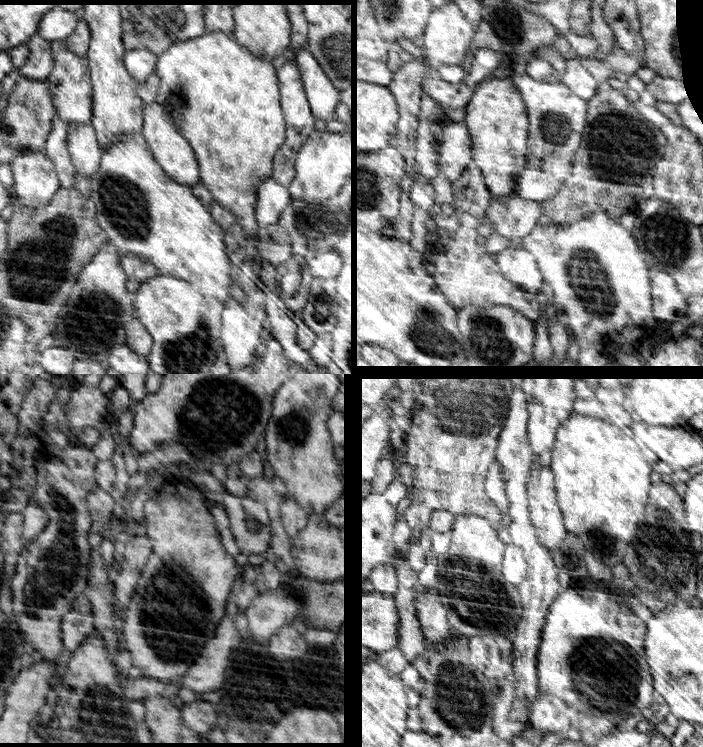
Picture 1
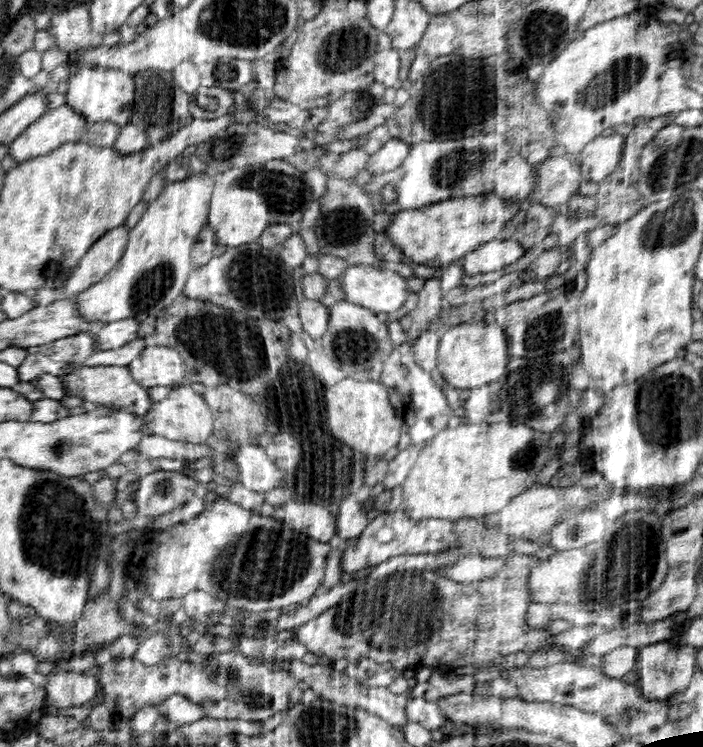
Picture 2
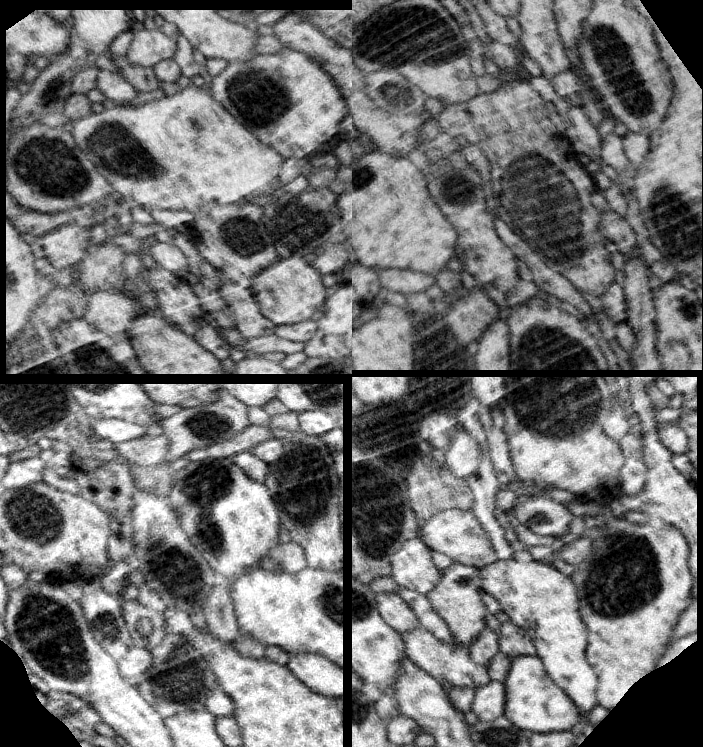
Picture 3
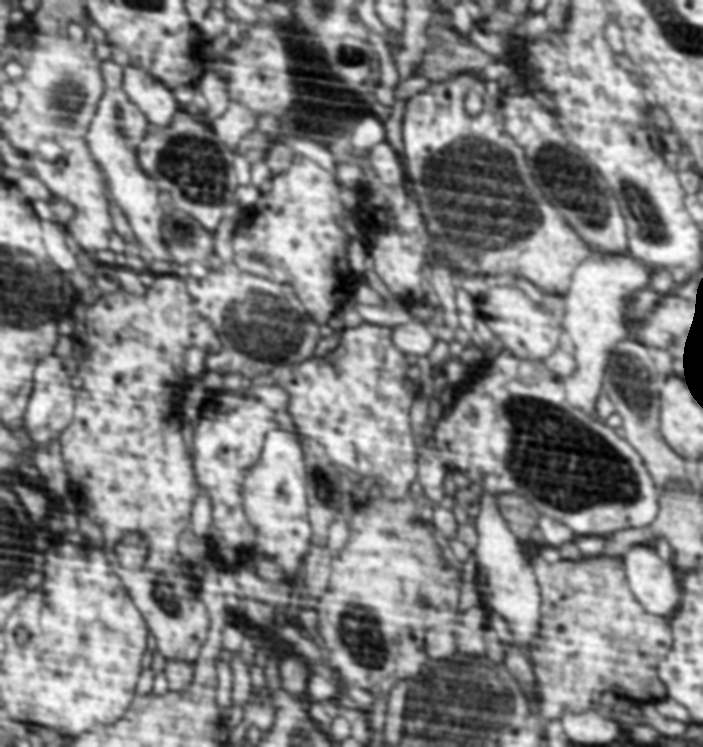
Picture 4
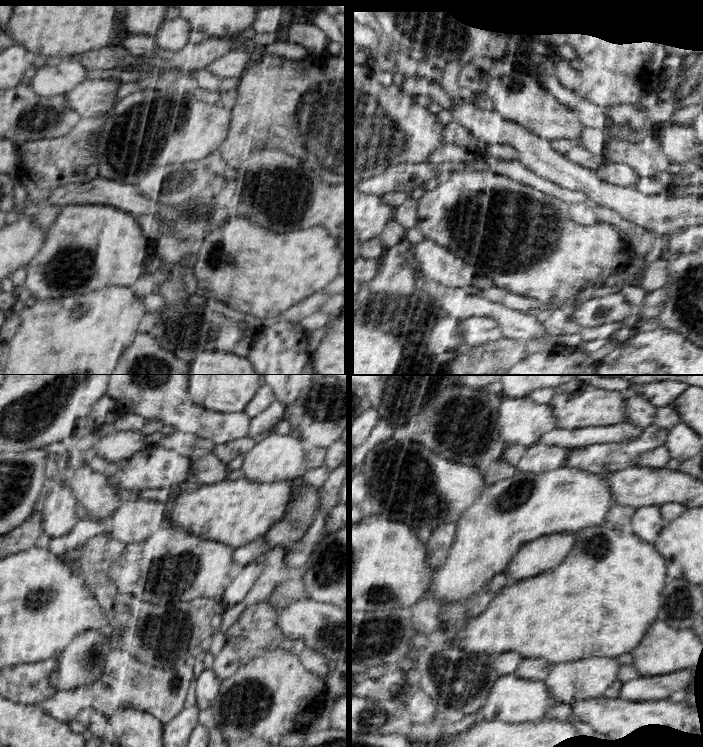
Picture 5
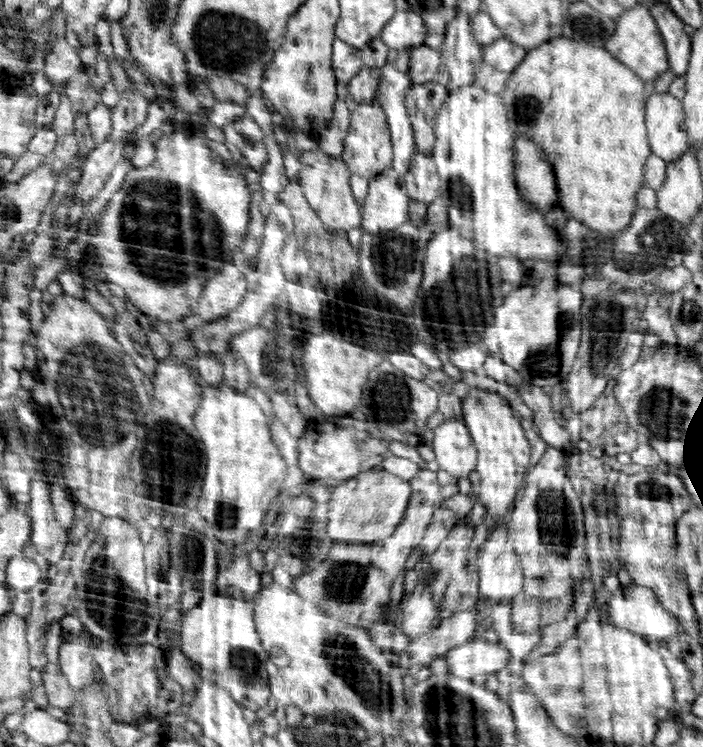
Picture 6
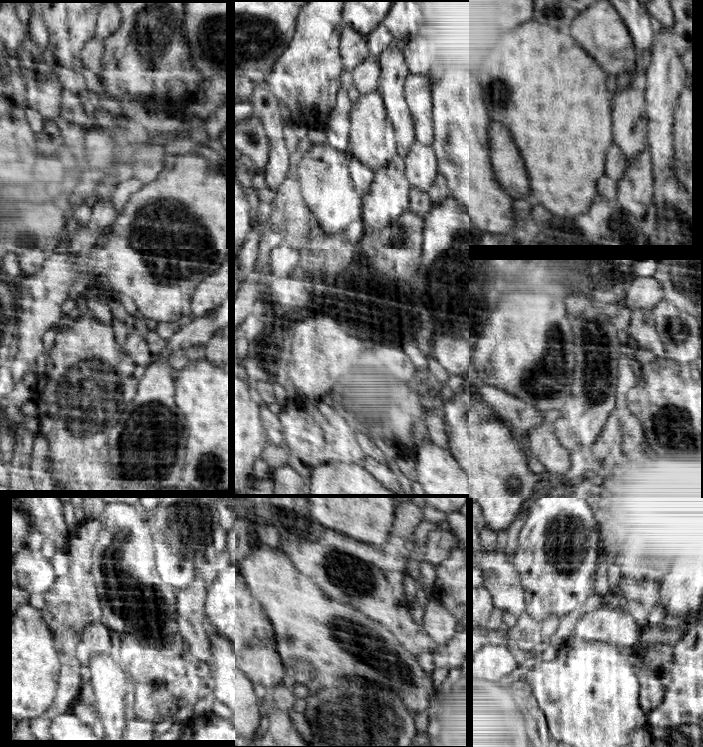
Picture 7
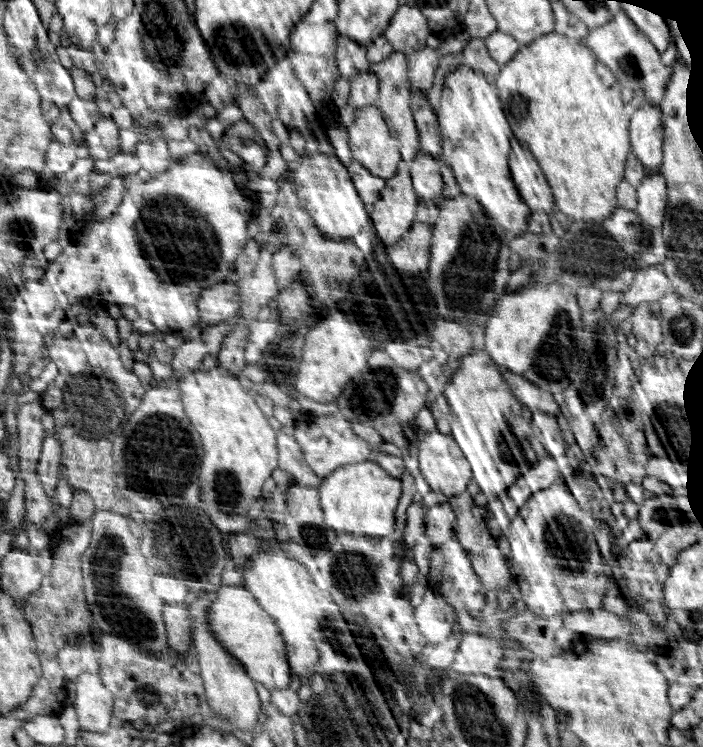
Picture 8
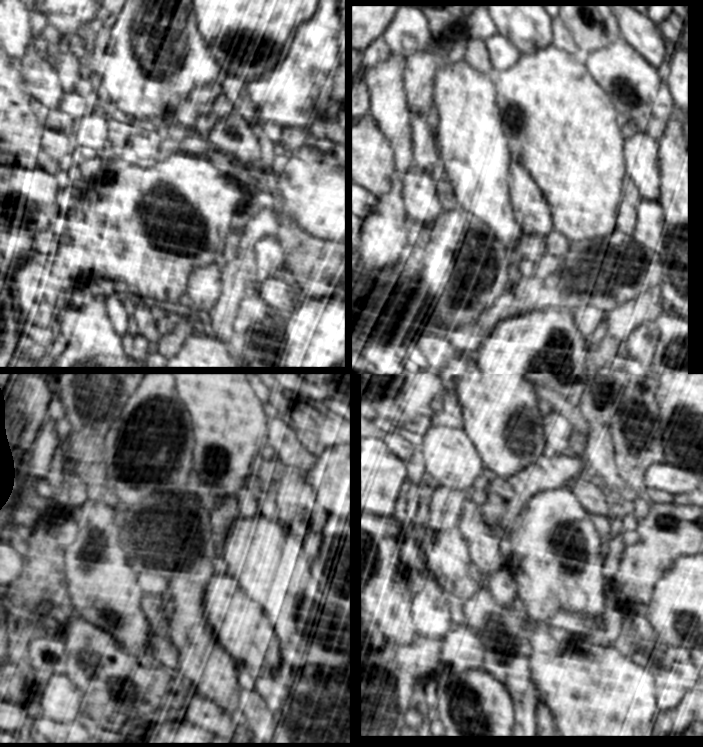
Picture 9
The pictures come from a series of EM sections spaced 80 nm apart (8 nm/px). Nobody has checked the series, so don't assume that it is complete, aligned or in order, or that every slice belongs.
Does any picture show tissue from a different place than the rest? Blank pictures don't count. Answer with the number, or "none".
4

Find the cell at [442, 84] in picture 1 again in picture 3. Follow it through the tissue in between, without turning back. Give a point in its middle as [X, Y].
[272, 344]

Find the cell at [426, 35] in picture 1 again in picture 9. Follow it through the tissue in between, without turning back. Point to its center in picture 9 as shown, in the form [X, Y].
[452, 461]

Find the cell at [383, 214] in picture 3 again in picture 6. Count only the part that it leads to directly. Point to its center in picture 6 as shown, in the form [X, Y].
[243, 476]

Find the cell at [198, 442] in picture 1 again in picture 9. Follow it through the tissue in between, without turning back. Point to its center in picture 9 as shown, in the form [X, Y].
[249, 15]

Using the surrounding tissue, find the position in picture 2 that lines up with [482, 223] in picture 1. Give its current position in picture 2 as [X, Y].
[558, 204]

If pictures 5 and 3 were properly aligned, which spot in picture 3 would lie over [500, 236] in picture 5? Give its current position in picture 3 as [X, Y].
[546, 390]

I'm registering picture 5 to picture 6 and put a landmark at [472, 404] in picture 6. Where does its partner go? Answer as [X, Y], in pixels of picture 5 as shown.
[306, 482]

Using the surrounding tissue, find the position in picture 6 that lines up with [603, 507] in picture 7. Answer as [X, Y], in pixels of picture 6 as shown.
[589, 492]

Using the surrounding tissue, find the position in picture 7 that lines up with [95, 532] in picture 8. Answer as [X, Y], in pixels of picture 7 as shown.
[105, 525]

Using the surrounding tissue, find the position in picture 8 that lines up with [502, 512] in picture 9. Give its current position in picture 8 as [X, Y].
[500, 521]

